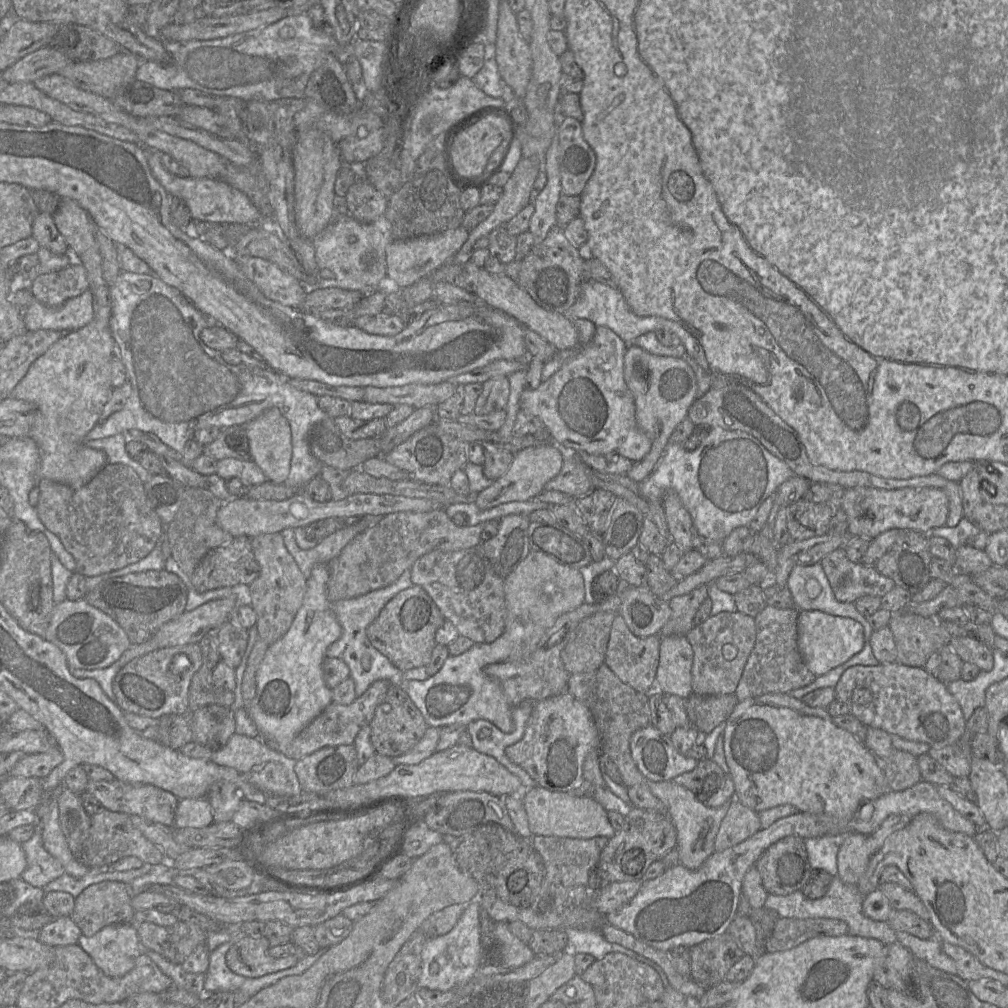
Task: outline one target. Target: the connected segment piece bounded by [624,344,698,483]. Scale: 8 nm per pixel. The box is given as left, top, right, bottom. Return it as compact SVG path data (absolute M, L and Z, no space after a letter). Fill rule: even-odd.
M634 344L628 345L624 356L624 380L634 397L637 426L652 441L650 452L626 474L639 483L655 470L672 432L696 400L698 386L692 368L683 358L653 355Z

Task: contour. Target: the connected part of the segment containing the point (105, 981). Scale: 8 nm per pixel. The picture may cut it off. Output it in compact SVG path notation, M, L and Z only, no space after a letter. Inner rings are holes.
M144 951L137 958L134 968L121 977L109 977L101 972L101 996L106 1003L125 1001L139 993L160 994L172 986L172 980Z

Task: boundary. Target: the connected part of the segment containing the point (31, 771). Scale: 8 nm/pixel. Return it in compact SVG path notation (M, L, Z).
M57 746L44 753L22 756L10 771L10 776L34 777L44 780L63 761L63 753Z

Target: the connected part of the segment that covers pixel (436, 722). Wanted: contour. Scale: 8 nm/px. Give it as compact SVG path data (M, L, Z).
M504 634L491 643L475 644L459 656L449 656L441 669L423 681L403 681L402 686L421 712L429 727L448 725L468 726L471 722L485 719L503 732L514 731L513 707L508 703L501 683L485 674L484 668L493 663L507 661L514 656L510 635Z

